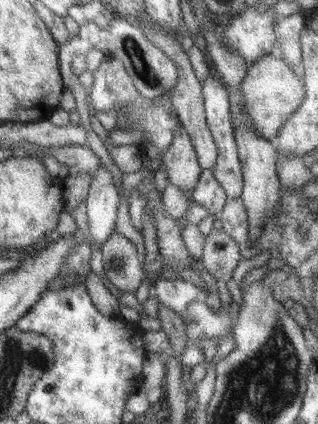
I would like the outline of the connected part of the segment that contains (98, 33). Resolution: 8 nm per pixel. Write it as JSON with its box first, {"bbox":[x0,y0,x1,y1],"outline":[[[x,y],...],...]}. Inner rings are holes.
{"bbox":[58,16,178,98],"outline":[[[115,16],[109,29],[99,28],[93,22],[87,22],[80,26],[77,35],[72,37],[58,49],[58,68],[62,76],[64,88],[70,88],[75,82],[72,72],[73,54],[85,55],[91,49],[108,52],[125,67],[125,71],[131,77],[136,89],[145,98],[156,98],[164,94],[170,87],[175,86],[178,79],[177,65],[155,43],[152,43],[147,35],[133,21]]]}

